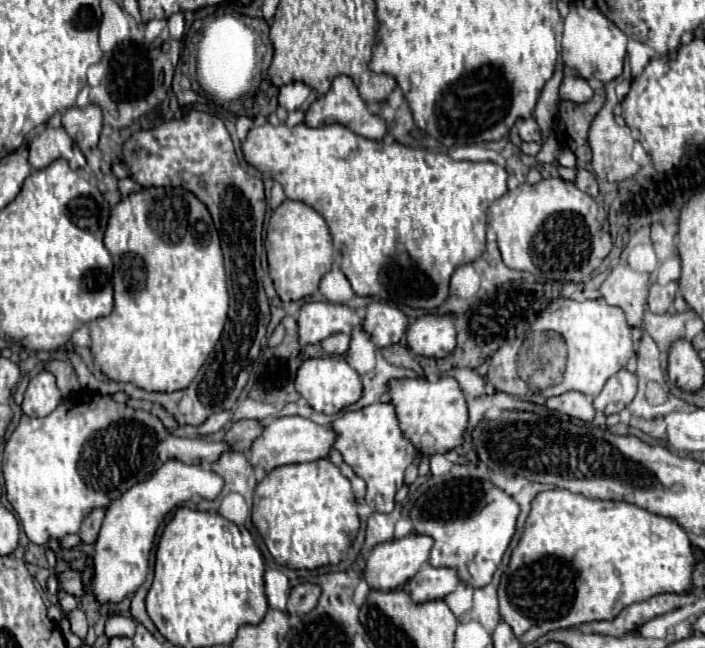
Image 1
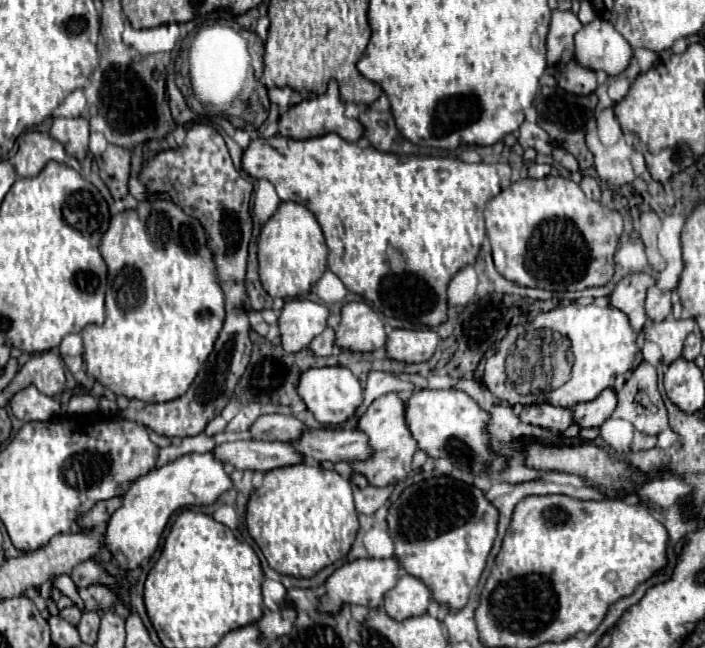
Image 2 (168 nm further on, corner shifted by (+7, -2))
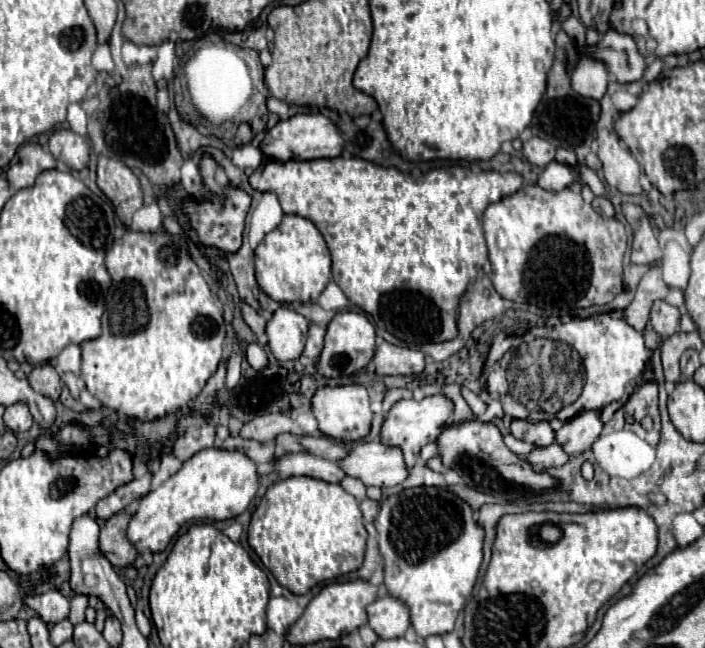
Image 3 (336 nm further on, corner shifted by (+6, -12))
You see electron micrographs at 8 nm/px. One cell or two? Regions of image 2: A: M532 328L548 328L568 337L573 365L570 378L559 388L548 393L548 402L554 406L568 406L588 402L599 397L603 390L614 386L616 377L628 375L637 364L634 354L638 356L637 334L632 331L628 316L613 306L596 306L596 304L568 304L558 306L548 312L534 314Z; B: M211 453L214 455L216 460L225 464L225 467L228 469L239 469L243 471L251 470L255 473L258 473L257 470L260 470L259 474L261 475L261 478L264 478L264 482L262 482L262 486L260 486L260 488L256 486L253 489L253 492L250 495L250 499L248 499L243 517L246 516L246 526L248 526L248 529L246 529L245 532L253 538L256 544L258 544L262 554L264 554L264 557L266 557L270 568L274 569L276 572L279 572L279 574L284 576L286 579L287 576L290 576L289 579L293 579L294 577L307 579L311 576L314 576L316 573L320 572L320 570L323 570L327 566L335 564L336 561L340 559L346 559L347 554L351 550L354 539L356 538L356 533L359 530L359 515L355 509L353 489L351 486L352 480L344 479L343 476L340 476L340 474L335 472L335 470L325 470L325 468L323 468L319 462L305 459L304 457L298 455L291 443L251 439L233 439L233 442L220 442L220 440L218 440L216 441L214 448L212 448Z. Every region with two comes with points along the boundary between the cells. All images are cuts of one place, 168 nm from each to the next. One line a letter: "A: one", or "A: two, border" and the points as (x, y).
A: one
B: two, border (305, 460), (291, 465), (268, 469), (260, 474)

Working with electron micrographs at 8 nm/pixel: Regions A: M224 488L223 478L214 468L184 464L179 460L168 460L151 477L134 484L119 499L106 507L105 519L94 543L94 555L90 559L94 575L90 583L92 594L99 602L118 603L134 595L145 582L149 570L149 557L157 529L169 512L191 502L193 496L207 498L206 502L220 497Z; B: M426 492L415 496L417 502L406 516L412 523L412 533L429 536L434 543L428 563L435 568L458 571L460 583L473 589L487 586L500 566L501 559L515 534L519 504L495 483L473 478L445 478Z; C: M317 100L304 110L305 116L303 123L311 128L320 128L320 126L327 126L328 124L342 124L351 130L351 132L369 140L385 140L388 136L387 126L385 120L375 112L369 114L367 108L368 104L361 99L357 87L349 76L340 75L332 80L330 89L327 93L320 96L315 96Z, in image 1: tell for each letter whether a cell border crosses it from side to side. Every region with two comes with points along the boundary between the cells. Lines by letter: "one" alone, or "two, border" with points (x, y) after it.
A: one
B: one
C: one

